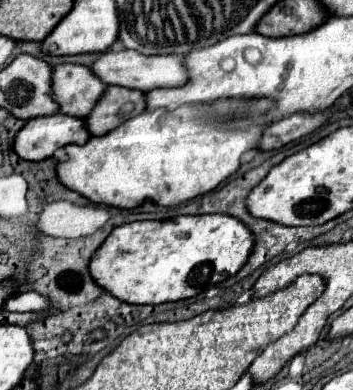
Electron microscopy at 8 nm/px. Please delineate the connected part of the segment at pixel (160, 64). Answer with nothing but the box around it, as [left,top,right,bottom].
[92,49,188,93]

